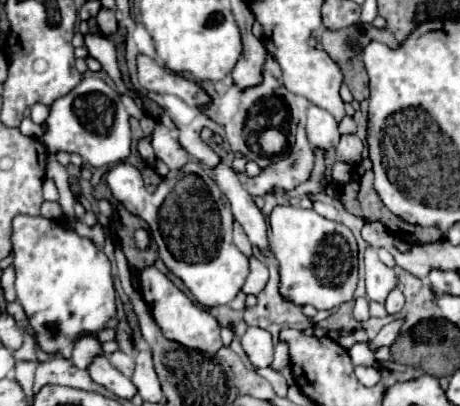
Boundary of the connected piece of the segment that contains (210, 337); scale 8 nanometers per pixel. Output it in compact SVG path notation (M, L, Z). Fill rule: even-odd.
M151 266L151 268L145 268L139 278L141 278L143 300L151 306L151 314L167 340L173 340L187 348L209 352L209 354L215 354L223 346L217 320L209 312L199 310L165 274L161 274L157 268Z

